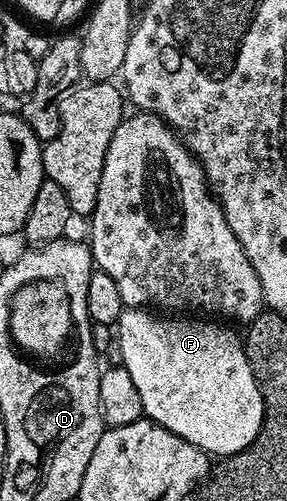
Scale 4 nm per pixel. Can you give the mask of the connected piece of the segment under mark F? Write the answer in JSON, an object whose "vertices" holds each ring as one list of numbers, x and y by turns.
{"vertices":[[126,309,121,312,121,317,115,324,116,330,121,330,121,336,118,334,115,339,116,346,121,346,121,359,119,359,119,363,120,366,127,369,127,373,131,373,131,381,135,381,135,389,139,389,139,401,143,401,144,418,152,419,154,423,158,423,163,429,183,437,183,441,195,445,210,457,228,457,239,453,243,449,247,449,253,444,259,429,263,425,265,409,261,390,255,381,255,373,251,369,249,358,245,352,242,336,238,332,236,335,232,331,232,329,234,330,232,326,226,325,221,321,210,321,205,317,161,317,165,319,156,319,153,315,156,314,149,309]]}

